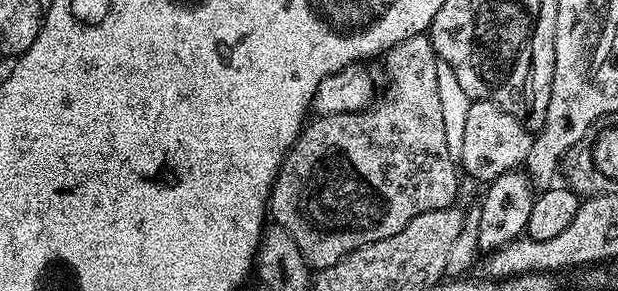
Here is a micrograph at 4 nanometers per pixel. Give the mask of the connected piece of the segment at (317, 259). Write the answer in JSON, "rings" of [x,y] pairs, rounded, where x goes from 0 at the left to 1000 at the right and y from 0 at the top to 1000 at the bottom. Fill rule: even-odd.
{"rings":[[[691,113],[642,148],[618,186],[626,296],[621,306],[618,296],[612,344],[576,388],[511,399],[510,419],[505,412],[492,440],[458,536],[451,598],[439,632],[435,746],[474,808],[474,835],[487,849],[487,876],[494,876],[505,928],[539,918],[539,904],[578,849],[642,808],[649,780],[688,725],[727,718],[738,701],[746,595],[727,519],[727,491],[720,491],[720,409],[714,399],[714,337],[707,330],[706,206]]]}

